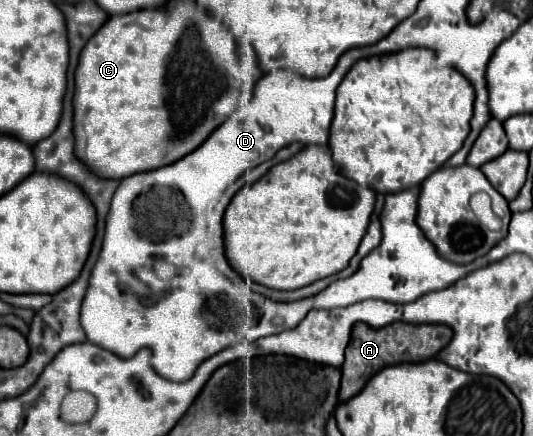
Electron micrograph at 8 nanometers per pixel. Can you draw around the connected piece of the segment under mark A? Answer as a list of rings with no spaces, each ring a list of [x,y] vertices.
[[[355,323],[351,329],[351,339],[345,349],[345,363],[341,367],[341,391],[339,403],[349,401],[357,395],[365,383],[383,367],[399,363],[423,363],[439,353],[449,341],[453,331],[447,325],[409,325],[409,323],[391,323],[381,329],[371,329],[365,323]]]

